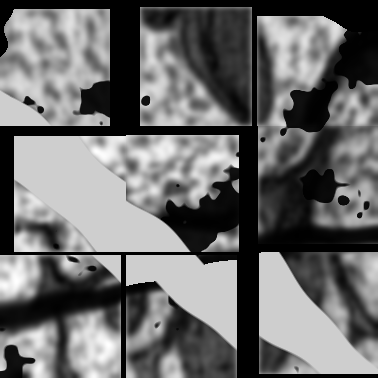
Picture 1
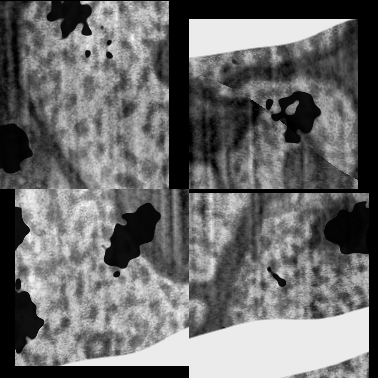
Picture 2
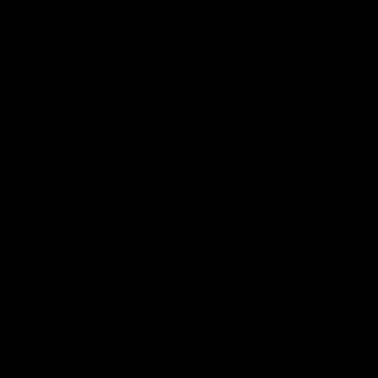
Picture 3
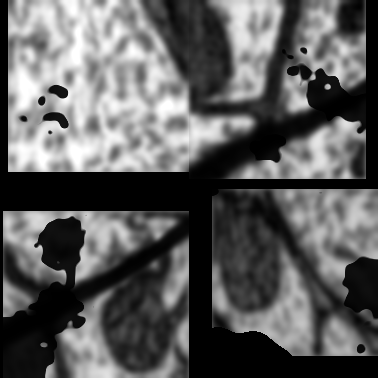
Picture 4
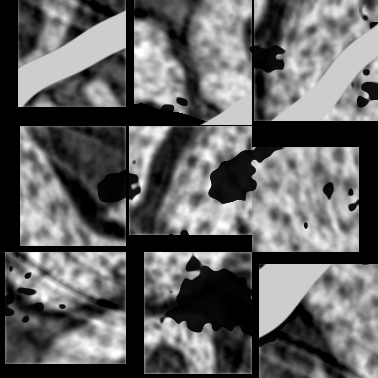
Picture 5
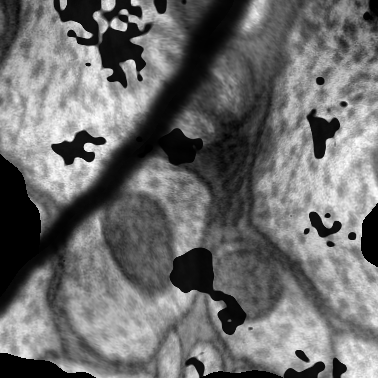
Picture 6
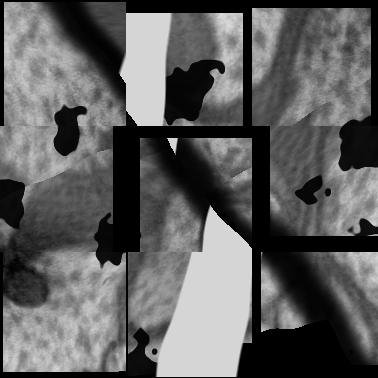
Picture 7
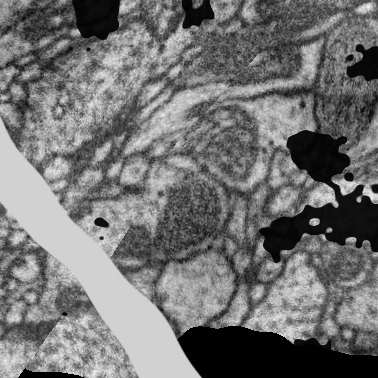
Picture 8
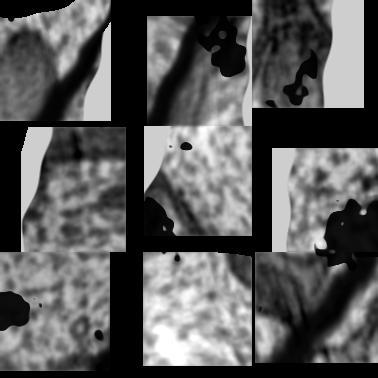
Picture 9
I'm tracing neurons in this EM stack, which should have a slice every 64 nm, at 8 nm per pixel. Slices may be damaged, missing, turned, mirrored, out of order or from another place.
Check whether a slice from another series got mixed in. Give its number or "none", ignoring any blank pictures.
8

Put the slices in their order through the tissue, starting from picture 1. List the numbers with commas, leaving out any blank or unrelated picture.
1, 5, 4, 2, 9, 7, 6

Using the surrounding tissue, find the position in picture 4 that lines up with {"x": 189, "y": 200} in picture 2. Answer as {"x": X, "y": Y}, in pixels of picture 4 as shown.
{"x": 240, "y": 17}

